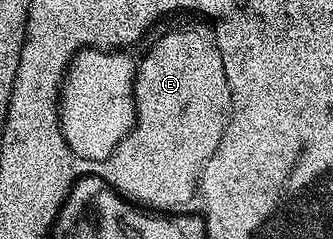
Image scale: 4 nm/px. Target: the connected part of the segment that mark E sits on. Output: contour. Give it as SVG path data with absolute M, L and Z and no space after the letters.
M174 28L166 32L146 52L143 60L137 61L137 72L134 84L135 120L130 132L112 150L105 161L92 161L88 164L88 172L91 176L99 176L104 183L109 184L119 196L133 202L138 206L145 206L150 210L182 210L190 199L195 199L200 188L202 171L204 166L212 158L216 146L220 146L220 138L224 138L224 130L230 121L230 91L228 90L228 78L224 74L224 62L220 58L220 50L215 46L213 39L202 36L189 36L182 28Z

